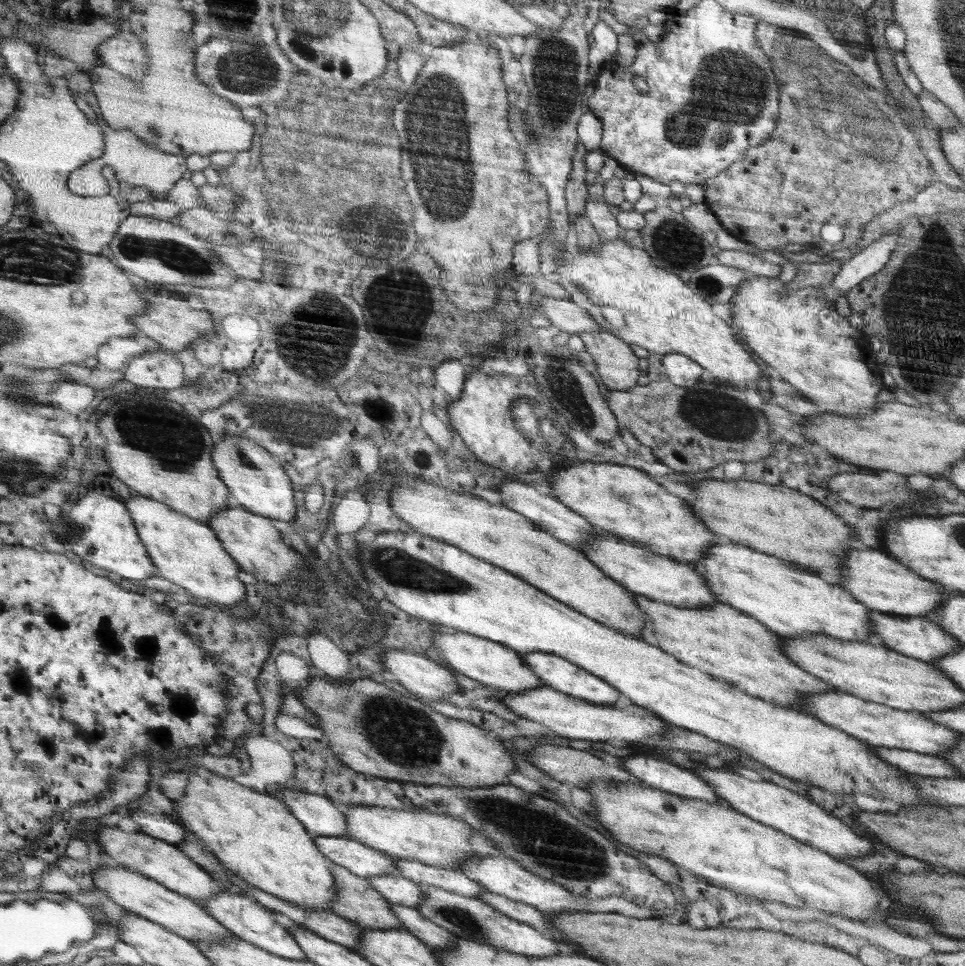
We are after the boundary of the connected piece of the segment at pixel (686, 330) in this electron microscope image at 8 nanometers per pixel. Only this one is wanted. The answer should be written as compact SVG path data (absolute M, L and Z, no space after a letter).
M621 238L614 240L601 240L600 246L594 250L577 250L575 254L568 254L566 242L564 248L556 255L557 265L555 277L566 292L569 299L586 312L598 323L604 325L612 334L618 336L624 342L637 344L646 350L665 355L668 353L680 353L689 356L710 372L720 381L738 382L748 384L748 388L755 389L758 378L762 378L762 370L758 368L756 360L750 356L750 352L736 342L732 328L728 322L714 316L710 303L700 298L686 286L682 280L678 280L676 274L668 273L656 267L651 256L644 249L632 246Z

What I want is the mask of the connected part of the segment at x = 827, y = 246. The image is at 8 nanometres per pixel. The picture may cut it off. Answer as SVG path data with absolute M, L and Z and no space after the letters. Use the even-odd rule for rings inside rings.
M760 22L755 36L756 40L760 38L764 52L776 56L776 62L772 62L772 58L768 60L778 82L776 88L781 92L778 94L777 128L768 141L749 149L732 170L724 170L724 174L718 173L705 181L704 203L734 238L760 250L782 255L796 249L808 250L822 257L834 250L852 248L862 240L868 222L900 202L912 202L916 194L932 186L935 174L916 161L912 126L904 121L904 109L888 100L888 93L870 86L848 65L831 58L808 33ZM790 46L796 46L796 54L790 54ZM830 222L837 223L844 234L842 241L835 244L820 237L820 228Z

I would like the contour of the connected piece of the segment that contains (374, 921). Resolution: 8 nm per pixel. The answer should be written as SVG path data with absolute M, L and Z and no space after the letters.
M334 864L331 870L335 878L340 878L340 890L344 890L340 902L336 902L336 910L332 910L334 900L328 902L331 912L355 922L362 929L402 929L402 921L392 913L392 902L384 898L367 877L354 874L338 864Z

